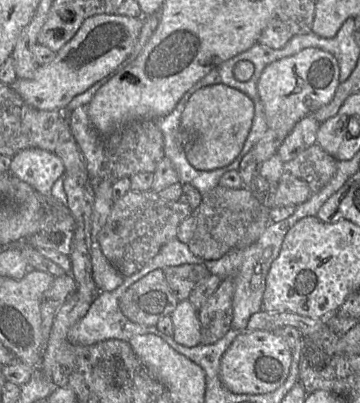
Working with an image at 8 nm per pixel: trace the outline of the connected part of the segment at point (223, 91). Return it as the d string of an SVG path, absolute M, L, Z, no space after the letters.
M222 83L195 92L186 104L180 123L188 162L200 171L212 171L232 163L250 132L254 108L253 101L245 93Z

